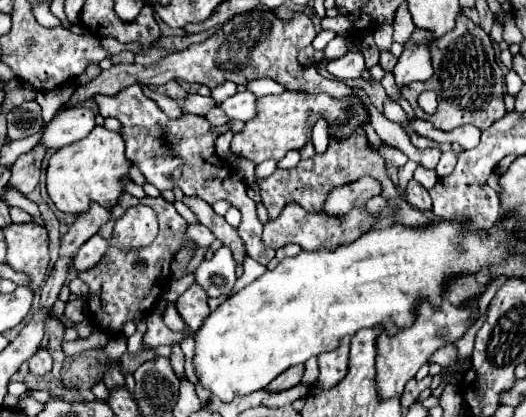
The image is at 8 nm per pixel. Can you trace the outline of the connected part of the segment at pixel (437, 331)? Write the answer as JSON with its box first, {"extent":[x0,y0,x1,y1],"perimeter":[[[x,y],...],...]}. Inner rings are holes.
{"extent":[376,299,478,397],"perimeter":[[[442,299],[440,307],[432,307],[432,303],[416,303],[416,321],[412,327],[400,329],[396,335],[384,335],[380,333],[376,339],[376,383],[380,397],[394,397],[402,395],[404,385],[408,379],[416,375],[416,371],[428,363],[430,355],[436,353],[440,347],[456,343],[468,329],[470,329],[470,317],[476,313],[478,299],[472,299],[460,307],[452,305],[448,299]]]}

